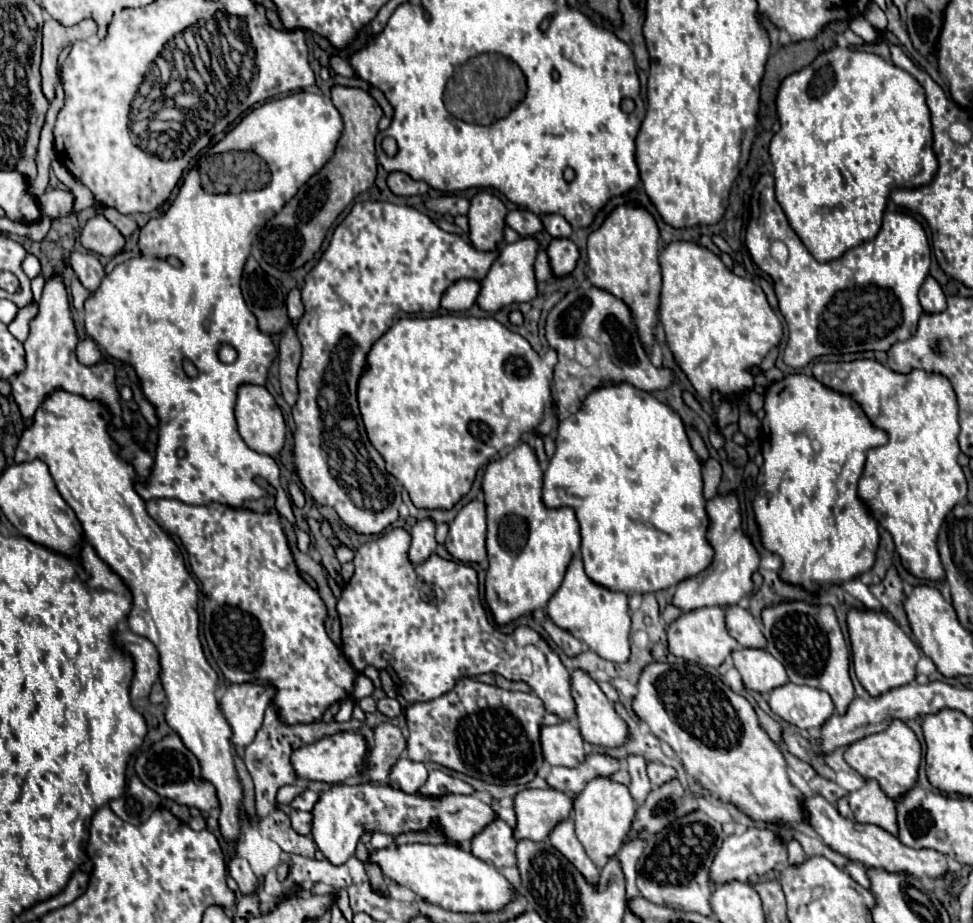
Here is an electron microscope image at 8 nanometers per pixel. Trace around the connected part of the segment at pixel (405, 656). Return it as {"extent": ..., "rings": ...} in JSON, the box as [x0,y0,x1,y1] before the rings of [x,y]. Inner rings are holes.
{"extent":[338,528,576,720],"rings":[[[396,528],[372,542],[362,544],[354,554],[356,572],[352,580],[344,586],[338,600],[344,654],[348,656],[352,666],[358,672],[362,672],[366,666],[386,670],[392,676],[398,694],[406,702],[426,702],[452,690],[456,680],[462,676],[496,672],[512,680],[512,670],[522,664],[524,658],[530,658],[534,672],[530,676],[516,676],[516,680],[524,680],[544,702],[544,708],[556,714],[560,720],[574,718],[576,704],[570,692],[570,672],[550,650],[550,646],[528,626],[520,626],[512,634],[498,632],[498,628],[486,618],[486,612],[480,604],[476,570],[462,562],[442,560],[436,554],[430,556],[424,564],[414,566],[412,562],[408,562],[408,542],[410,534],[402,528]],[[486,642],[492,642],[500,652],[490,652],[486,648]]]}

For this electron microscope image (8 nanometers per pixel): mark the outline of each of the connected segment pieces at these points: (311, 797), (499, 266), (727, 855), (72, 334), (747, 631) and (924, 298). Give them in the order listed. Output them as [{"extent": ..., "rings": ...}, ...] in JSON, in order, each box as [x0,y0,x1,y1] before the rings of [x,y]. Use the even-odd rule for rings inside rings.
[{"extent":[290,790,320,812],"rings":[[[306,790],[306,792],[302,792],[300,796],[296,796],[294,802],[292,802],[290,806],[292,806],[292,808],[298,808],[298,810],[306,810],[306,812],[310,812],[310,810],[314,808],[314,804],[316,804],[318,798],[320,798],[318,792],[314,792],[314,790]]]},{"extent":[476,238,538,312],"rings":[[[522,238],[514,244],[506,244],[486,278],[480,282],[480,292],[476,296],[476,304],[484,312],[500,312],[504,306],[514,302],[530,302],[536,298],[536,278],[534,278],[534,258],[538,254],[538,242],[534,238]]]},{"extent":[710,828,786,886],"rings":[[[748,828],[742,834],[732,834],[732,836],[728,836],[724,840],[720,852],[716,854],[716,860],[712,862],[710,880],[716,886],[728,884],[732,880],[748,882],[752,876],[762,876],[762,874],[774,870],[774,866],[778,862],[786,862],[786,846],[784,846],[784,842],[772,830]]]},{"extent":[10,276,152,480],"rings":[[[54,276],[44,286],[44,292],[42,292],[42,298],[38,304],[38,314],[32,318],[30,334],[28,334],[28,340],[24,342],[26,370],[22,374],[16,374],[10,380],[12,396],[20,408],[24,426],[26,428],[32,426],[32,416],[34,416],[36,408],[54,390],[66,390],[66,392],[84,396],[86,400],[100,400],[100,404],[108,404],[108,408],[112,408],[112,420],[116,420],[116,432],[112,432],[112,440],[116,440],[116,444],[120,444],[120,456],[124,456],[124,460],[128,460],[128,464],[134,466],[138,476],[142,480],[146,480],[150,476],[150,470],[152,470],[152,456],[146,454],[134,442],[128,428],[124,428],[122,410],[118,404],[120,396],[118,396],[118,390],[114,384],[114,366],[110,362],[102,362],[96,366],[80,364],[76,358],[76,352],[74,352],[76,344],[78,344],[78,336],[76,336],[76,328],[74,328],[74,322],[70,316],[68,294],[66,294],[62,280],[58,276]]]},{"extent":[726,606,766,648],"rings":[[[728,606],[726,608],[726,628],[728,628],[728,634],[742,648],[766,648],[762,628],[748,610],[740,606]]]},{"extent":[920,276,946,314],"rings":[[[928,276],[920,288],[920,306],[926,314],[938,314],[946,308],[946,296],[932,276]]]}]

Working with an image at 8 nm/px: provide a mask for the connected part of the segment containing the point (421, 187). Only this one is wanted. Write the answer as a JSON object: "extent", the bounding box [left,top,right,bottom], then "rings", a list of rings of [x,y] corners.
{"extent":[388,172,430,196],"rings":[[[392,172],[388,176],[388,186],[398,196],[418,196],[418,194],[426,194],[430,190],[430,186],[426,182],[412,180],[404,172]]]}

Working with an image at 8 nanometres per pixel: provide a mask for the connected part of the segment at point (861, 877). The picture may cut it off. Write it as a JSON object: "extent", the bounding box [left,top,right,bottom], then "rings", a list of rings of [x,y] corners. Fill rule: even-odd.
{"extent":[845,861,871,890],"rings":[[[850,861],[845,870],[854,881],[856,881],[862,887],[870,890],[871,883],[867,877],[864,867],[860,863]]]}

